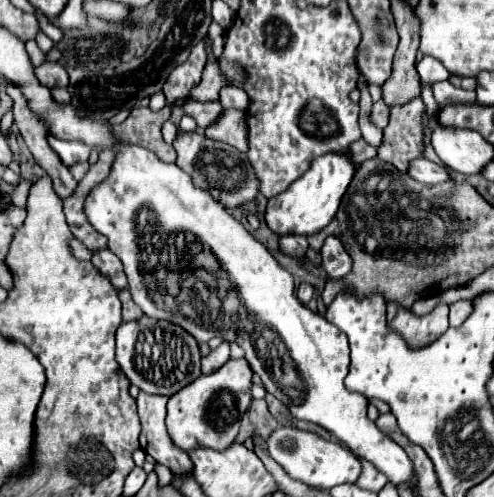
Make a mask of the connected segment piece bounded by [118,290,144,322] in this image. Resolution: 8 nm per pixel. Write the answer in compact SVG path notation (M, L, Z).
M118 290L118 296L120 296L120 302L122 302L122 316L124 316L124 322L130 322L130 320L138 320L142 318L142 310L140 306L134 304L132 296L128 290Z

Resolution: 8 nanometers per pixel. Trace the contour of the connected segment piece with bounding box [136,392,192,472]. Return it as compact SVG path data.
M140 392L138 396L138 414L142 422L140 448L150 454L156 462L162 462L174 472L192 472L192 462L184 450L178 450L168 436L164 418L166 418L166 402L158 394Z

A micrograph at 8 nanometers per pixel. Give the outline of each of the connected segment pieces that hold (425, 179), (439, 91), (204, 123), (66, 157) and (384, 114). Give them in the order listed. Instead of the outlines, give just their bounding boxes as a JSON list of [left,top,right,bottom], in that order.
[[408,158,450,186],[432,80,476,106],[184,102,224,128],[48,136,90,166],[370,100,390,128]]

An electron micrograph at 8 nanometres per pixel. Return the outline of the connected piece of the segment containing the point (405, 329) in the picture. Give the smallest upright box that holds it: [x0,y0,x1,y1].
[388,302,448,348]

